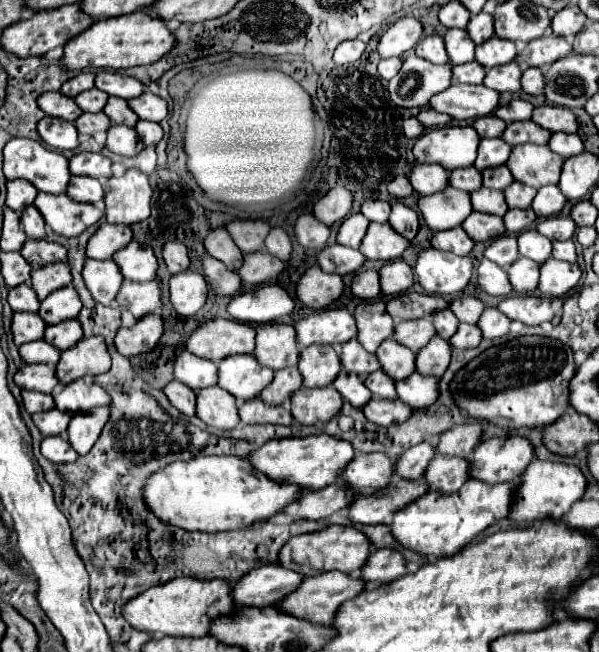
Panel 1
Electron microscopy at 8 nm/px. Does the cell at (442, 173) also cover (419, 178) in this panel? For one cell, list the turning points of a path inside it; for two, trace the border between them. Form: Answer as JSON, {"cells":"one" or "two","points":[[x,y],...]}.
{"cells":"one","points":[[430,179]]}

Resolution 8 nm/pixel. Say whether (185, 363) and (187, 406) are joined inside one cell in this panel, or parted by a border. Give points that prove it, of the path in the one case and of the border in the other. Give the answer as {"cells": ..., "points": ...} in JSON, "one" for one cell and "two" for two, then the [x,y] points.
{"cells":"two","points":[[175,379],[179,380],[182,384],[186,384],[186,386],[189,386],[190,388],[192,388],[192,390],[197,391]]}

